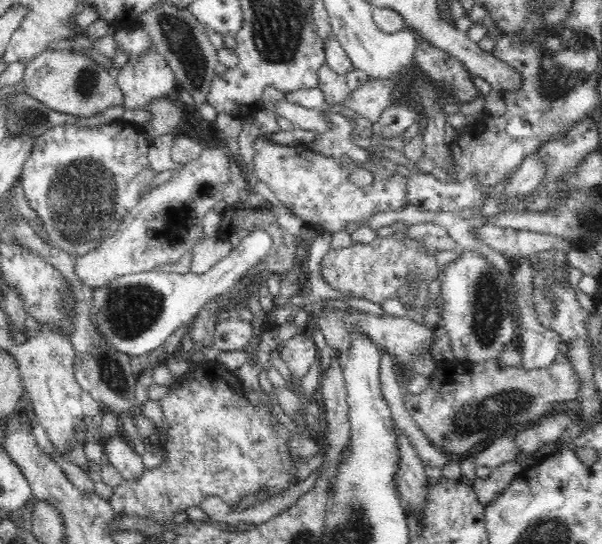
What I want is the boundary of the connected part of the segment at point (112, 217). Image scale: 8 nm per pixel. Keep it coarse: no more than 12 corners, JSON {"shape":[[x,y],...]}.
{"shape":[[62,123],[20,181],[49,243],[98,249],[157,176],[141,127]]}

